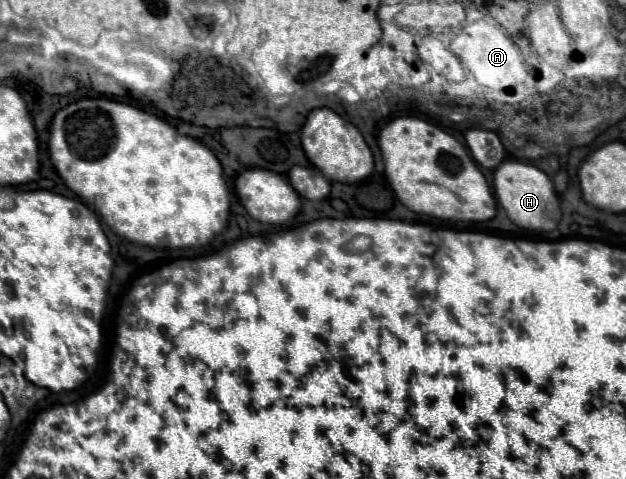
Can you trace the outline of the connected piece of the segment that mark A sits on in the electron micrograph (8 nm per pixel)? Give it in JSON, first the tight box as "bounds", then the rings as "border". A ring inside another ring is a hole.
{"bounds":[451,21,527,89],"border":[[[475,21],[465,25],[453,39],[451,39],[451,51],[461,59],[463,67],[489,89],[509,89],[517,83],[523,83],[527,77],[527,65],[523,61],[523,55],[519,47],[513,43],[513,39],[501,29],[501,25],[493,21]]]}

